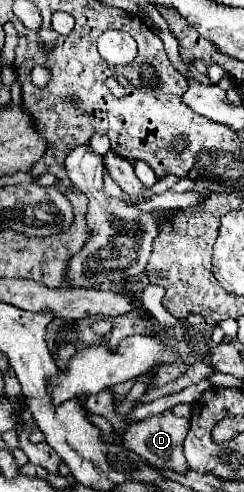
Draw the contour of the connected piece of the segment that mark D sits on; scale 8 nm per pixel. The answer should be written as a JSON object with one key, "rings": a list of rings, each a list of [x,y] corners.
{"rings":[[[164,411],[162,415],[154,415],[154,417],[148,417],[144,421],[138,421],[138,423],[130,423],[126,435],[120,439],[116,437],[114,441],[140,453],[140,457],[144,457],[146,461],[150,461],[154,467],[160,467],[160,469],[172,469],[176,473],[186,473],[188,471],[188,465],[186,465],[186,459],[182,455],[182,441],[188,433],[188,425],[190,421],[186,417],[176,417],[172,411]]]}

